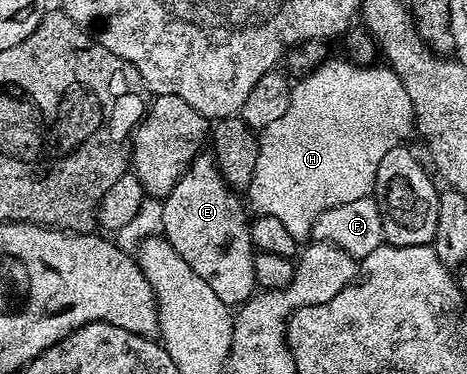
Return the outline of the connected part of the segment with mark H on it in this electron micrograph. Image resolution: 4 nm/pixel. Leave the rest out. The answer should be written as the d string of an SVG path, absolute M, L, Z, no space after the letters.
M327 57L319 62L305 76L299 77L302 78L299 82L295 81L293 83L288 112L284 112L284 116L280 116L280 120L274 121L273 124L268 124L258 134L256 172L252 176L248 187L248 195L250 194L250 202L248 198L249 209L255 215L267 214L268 216L276 216L276 220L280 220L284 224L284 228L288 228L288 232L292 232L292 236L299 240L306 240L311 237L314 221L324 212L328 212L328 208L336 208L340 204L348 204L352 200L371 197L374 192L376 168L380 168L380 160L384 160L384 156L388 156L388 152L392 152L392 148L403 145L407 141L406 137L409 136L410 130L412 134L412 131L415 129L412 100L408 96L404 84L400 84L400 80L395 76L393 70L382 64L355 64L345 57L343 57L344 59L329 58Z

